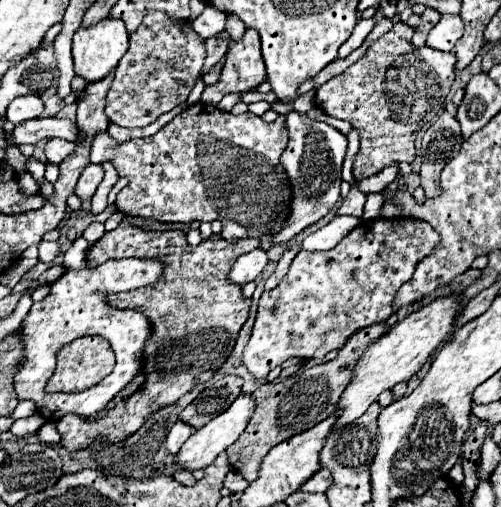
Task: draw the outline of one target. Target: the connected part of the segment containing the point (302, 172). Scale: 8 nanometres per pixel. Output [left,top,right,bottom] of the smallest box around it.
[272,113,348,243]

